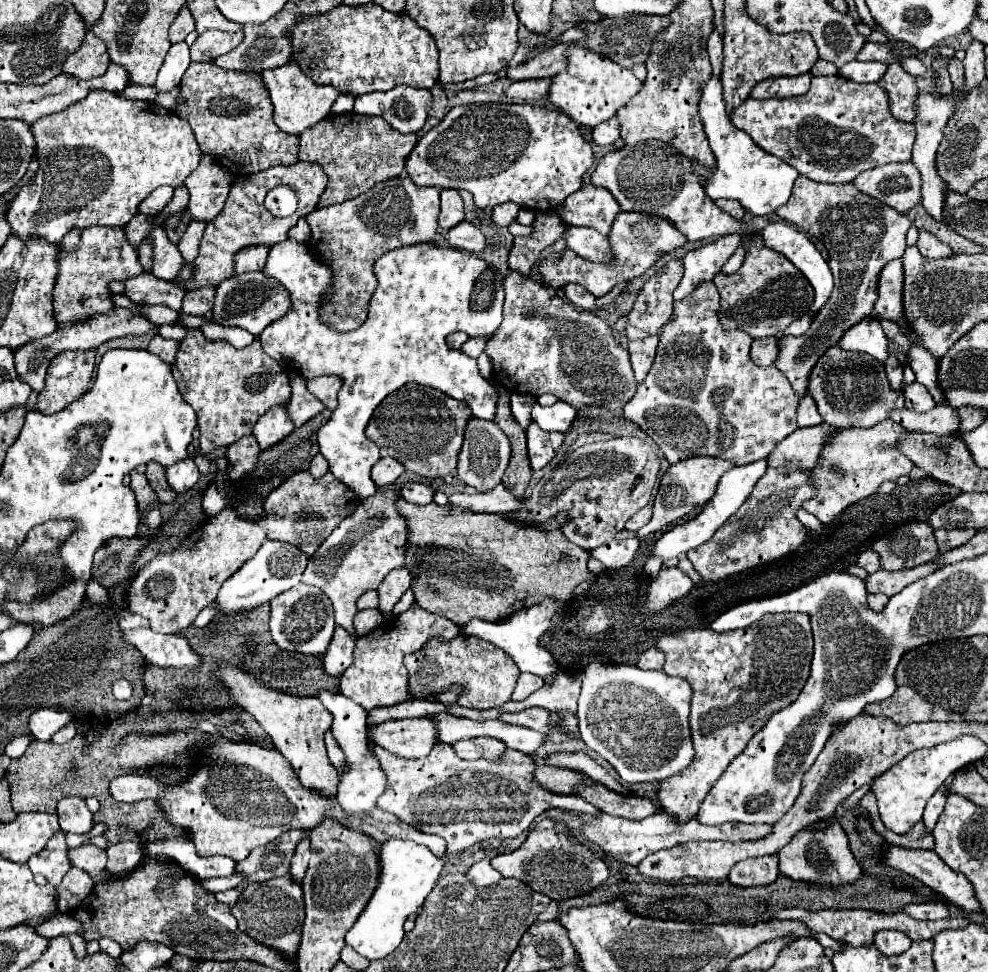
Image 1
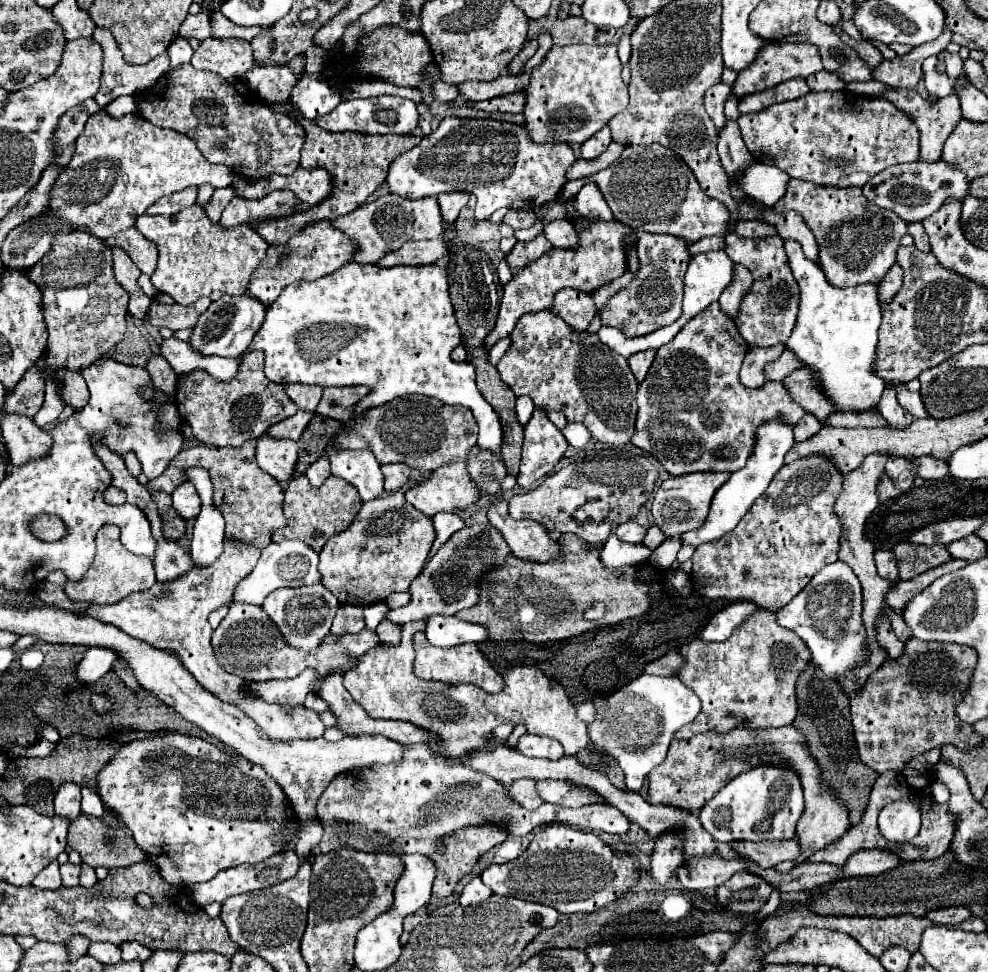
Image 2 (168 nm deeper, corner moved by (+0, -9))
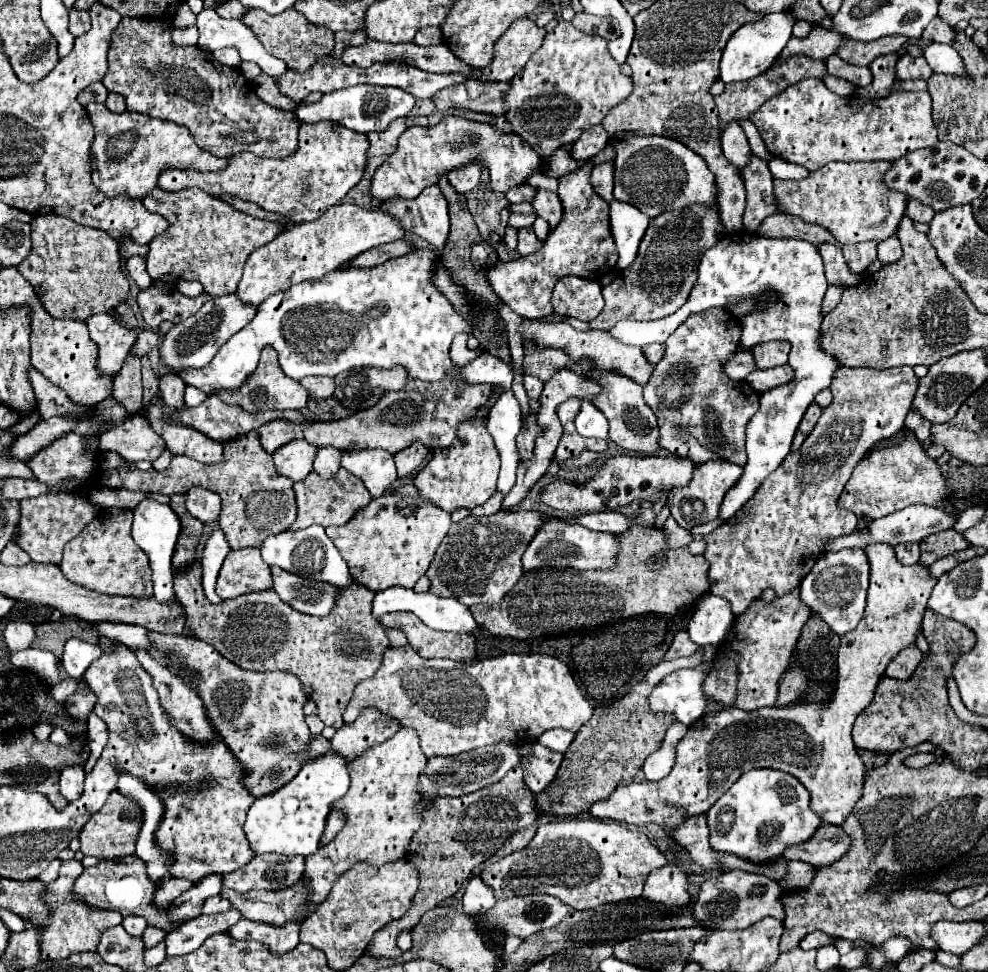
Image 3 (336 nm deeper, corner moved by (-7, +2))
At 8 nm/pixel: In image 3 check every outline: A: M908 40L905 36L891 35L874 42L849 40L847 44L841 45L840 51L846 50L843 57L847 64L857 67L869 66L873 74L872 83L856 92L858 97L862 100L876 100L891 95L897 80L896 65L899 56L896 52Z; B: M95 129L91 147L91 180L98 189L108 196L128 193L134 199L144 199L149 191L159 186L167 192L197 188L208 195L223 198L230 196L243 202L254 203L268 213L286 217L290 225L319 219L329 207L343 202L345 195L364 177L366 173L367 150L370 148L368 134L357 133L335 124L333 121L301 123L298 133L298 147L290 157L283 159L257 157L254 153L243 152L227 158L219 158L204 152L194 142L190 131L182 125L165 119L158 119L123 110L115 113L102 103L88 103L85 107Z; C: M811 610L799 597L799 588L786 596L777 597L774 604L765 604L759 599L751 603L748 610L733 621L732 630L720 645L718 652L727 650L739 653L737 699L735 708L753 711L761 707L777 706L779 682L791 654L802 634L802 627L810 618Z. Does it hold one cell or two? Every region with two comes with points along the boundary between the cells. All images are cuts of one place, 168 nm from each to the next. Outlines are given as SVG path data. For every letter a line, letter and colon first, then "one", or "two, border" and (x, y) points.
A: two, border (895, 53), (893, 51), (882, 54), (868, 65)
B: two, border (227, 158), (221, 168), (213, 170), (166, 167), (157, 176), (157, 185)
C: one

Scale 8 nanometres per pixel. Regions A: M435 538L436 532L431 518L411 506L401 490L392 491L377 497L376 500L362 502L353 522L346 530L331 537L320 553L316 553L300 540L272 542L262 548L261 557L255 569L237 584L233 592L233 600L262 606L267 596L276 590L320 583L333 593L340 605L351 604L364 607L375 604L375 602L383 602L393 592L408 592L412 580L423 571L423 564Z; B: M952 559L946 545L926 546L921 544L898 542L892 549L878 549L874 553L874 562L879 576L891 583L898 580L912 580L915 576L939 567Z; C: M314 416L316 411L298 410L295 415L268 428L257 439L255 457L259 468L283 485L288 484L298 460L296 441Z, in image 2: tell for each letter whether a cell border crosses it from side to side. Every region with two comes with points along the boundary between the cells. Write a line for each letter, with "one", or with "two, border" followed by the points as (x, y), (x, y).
A: two, border (318, 553), (317, 571), (320, 582)
B: two, border (889, 551), (893, 553), (897, 563), (898, 578)
C: two, border (267, 431), (276, 438), (290, 438), (295, 441)

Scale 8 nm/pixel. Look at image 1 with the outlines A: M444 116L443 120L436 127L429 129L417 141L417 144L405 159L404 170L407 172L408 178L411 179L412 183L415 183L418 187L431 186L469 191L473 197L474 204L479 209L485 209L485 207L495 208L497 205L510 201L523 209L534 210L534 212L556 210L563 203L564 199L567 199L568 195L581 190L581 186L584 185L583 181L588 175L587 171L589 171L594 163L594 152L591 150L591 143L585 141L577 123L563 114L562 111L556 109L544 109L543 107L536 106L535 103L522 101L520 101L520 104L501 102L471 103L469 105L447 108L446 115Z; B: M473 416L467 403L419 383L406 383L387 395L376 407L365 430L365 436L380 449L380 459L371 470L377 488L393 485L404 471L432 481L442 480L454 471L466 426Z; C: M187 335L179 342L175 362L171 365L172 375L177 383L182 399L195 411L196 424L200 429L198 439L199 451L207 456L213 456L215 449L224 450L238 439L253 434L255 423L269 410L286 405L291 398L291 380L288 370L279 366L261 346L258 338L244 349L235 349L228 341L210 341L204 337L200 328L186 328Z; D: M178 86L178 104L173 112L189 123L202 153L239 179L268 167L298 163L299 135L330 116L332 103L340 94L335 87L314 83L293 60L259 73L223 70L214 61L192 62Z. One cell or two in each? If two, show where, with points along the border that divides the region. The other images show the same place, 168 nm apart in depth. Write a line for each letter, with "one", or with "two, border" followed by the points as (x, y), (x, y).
A: one
B: two, border (380, 458), (385, 456), (395, 458), (406, 470)
C: one
D: two, border (258, 73), (271, 101), (274, 122), (284, 132), (298, 136)

